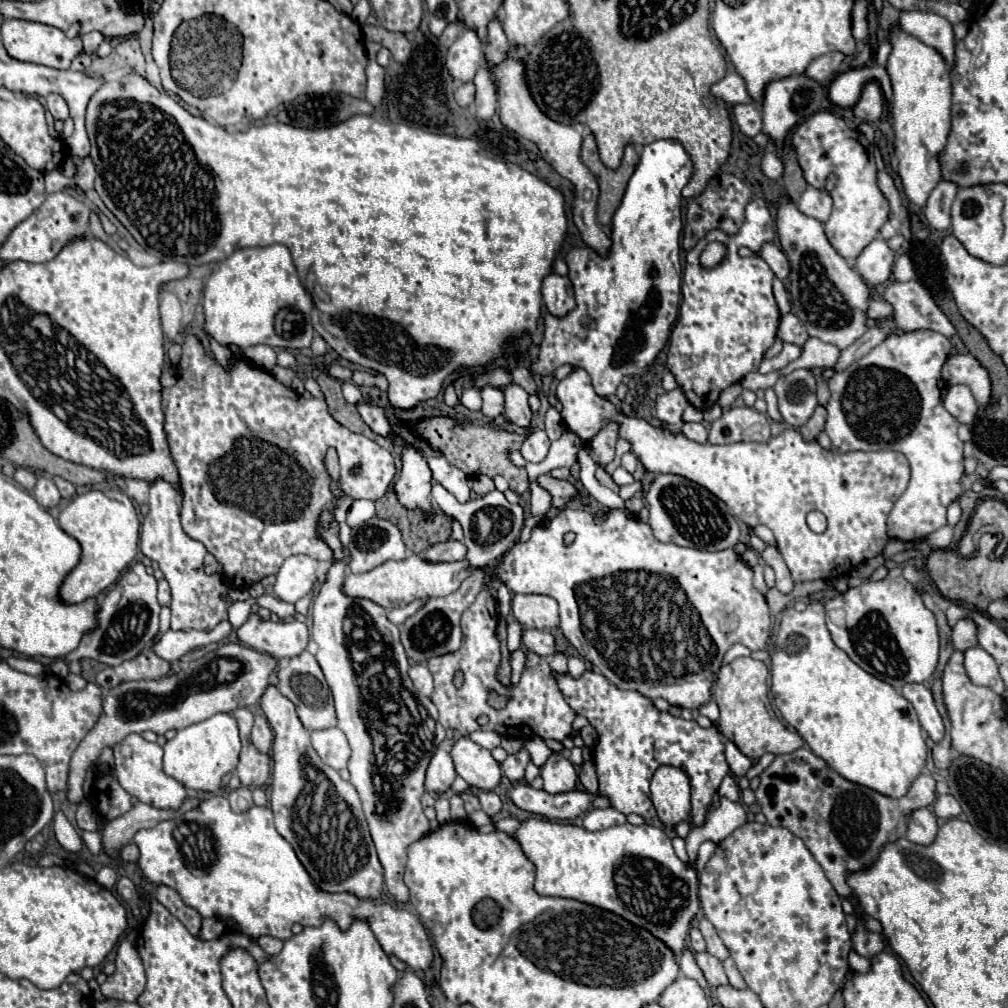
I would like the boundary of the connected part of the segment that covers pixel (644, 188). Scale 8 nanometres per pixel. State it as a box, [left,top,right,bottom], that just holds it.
[533,140,693,396]

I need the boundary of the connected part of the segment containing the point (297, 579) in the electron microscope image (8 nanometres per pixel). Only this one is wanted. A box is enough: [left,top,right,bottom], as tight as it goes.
[273,556,317,604]

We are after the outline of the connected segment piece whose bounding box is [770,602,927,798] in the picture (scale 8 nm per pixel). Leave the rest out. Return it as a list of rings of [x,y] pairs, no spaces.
[[[809,602],[803,612],[797,612],[793,606],[783,610],[771,660],[770,700],[775,700],[773,708],[777,708],[782,718],[807,740],[809,748],[843,778],[891,798],[905,796],[927,760],[927,744],[917,714],[911,702],[895,692],[891,684],[885,684],[859,668],[841,648],[835,646],[825,624],[825,608],[821,602]]]

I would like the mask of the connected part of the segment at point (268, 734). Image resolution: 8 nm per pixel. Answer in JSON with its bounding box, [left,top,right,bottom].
[251,718,273,752]

